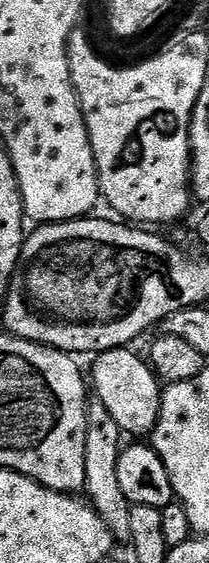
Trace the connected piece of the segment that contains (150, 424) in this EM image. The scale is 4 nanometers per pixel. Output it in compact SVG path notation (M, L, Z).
M123 347L109 349L97 354L94 361L94 381L92 377L93 396L108 407L112 419L122 428L123 434L135 433L135 438L142 439L145 435L153 434L158 422L160 407L162 406L163 386L154 375L153 369L145 360L142 361L133 353L133 348Z

